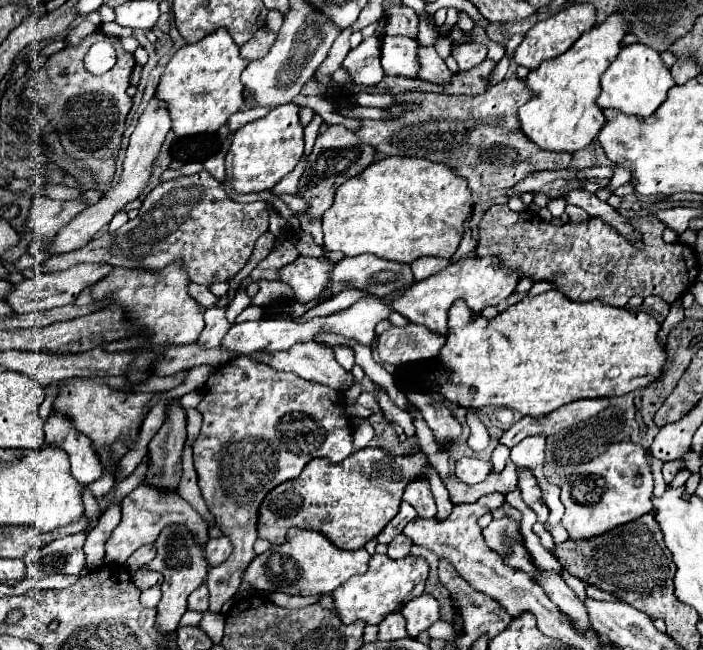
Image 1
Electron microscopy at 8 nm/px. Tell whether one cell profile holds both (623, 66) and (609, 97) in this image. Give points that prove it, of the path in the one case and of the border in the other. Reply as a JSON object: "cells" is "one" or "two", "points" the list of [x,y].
{"cells":"one","points":[[621,82]]}

